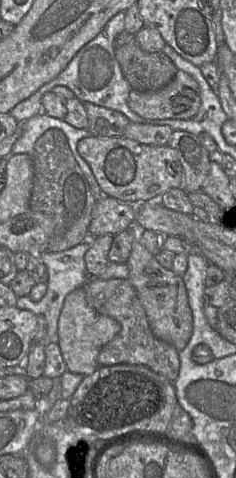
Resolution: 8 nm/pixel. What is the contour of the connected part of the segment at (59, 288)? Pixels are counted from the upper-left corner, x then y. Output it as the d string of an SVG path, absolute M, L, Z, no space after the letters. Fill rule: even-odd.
M90 239L83 241L76 246L62 252L34 255L39 257L48 270L47 291L43 298L34 302L28 296L18 297L16 307L22 310L29 310L36 316L43 315L47 323L47 343L58 342L58 321L64 304L65 297L72 291L83 287L88 281L84 256L90 248Z

